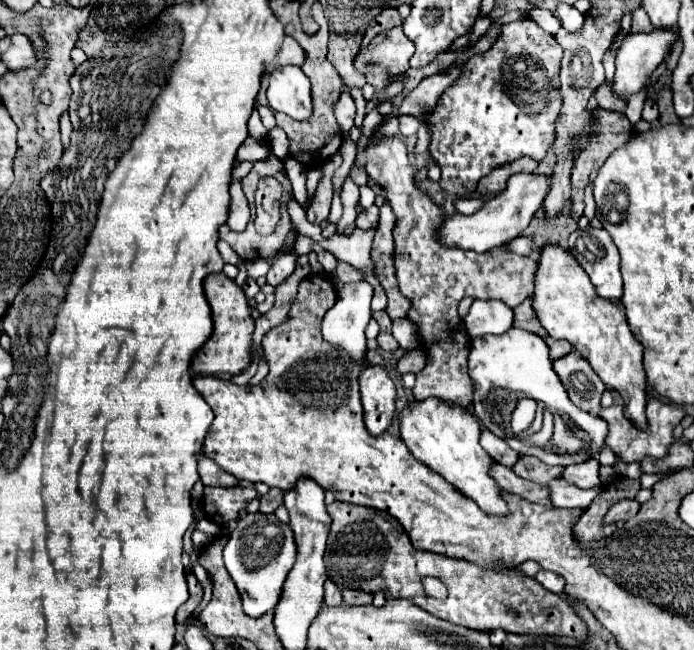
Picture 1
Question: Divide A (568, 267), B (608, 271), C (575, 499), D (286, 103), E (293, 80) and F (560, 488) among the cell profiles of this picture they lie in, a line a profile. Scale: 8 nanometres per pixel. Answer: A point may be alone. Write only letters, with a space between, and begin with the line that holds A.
A
B
C F
D E

